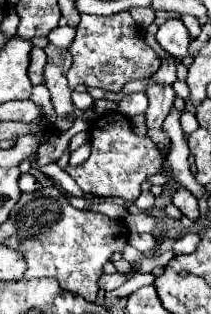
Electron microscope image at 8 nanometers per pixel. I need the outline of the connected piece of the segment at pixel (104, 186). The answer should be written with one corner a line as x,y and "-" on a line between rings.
117,111
99,117
93,125
93,147
91,155
79,167
67,167
65,171
73,175
77,185
95,197
121,197
125,201
135,201
141,193
141,183
147,177
163,169
163,155
157,151
149,137
139,137
133,133
129,119

